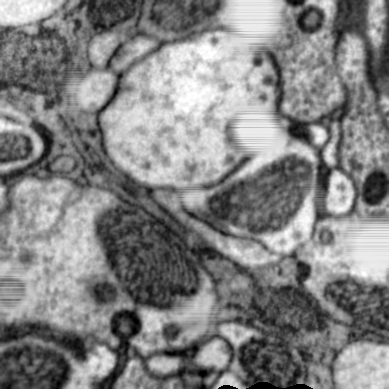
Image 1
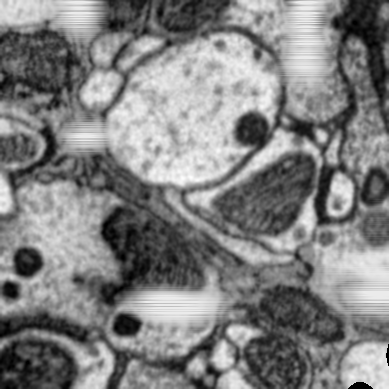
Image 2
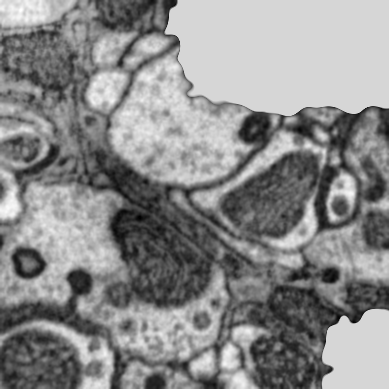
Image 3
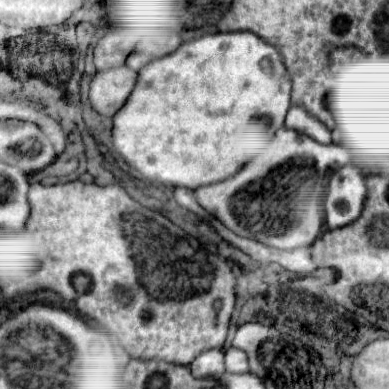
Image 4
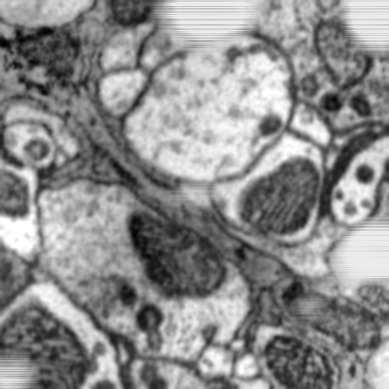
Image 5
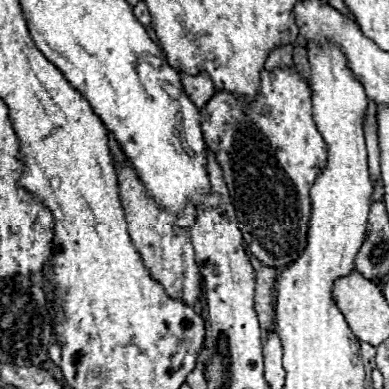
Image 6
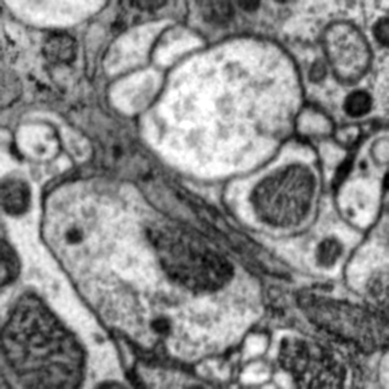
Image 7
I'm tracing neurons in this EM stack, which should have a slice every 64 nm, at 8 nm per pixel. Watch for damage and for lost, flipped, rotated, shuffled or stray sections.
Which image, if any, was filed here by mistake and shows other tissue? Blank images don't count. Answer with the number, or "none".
6

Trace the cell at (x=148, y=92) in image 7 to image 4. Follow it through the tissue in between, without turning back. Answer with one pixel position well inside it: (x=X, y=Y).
(x=111, y=89)

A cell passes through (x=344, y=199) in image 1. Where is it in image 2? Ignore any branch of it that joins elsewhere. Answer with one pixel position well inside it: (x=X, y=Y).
(x=339, y=199)

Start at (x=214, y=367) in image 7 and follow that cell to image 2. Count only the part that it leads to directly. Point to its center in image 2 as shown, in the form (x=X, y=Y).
(x=197, y=367)

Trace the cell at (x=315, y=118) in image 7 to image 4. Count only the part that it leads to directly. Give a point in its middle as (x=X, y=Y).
(x=298, y=119)

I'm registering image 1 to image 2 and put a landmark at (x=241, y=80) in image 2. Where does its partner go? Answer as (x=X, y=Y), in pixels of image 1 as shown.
(x=241, y=80)

